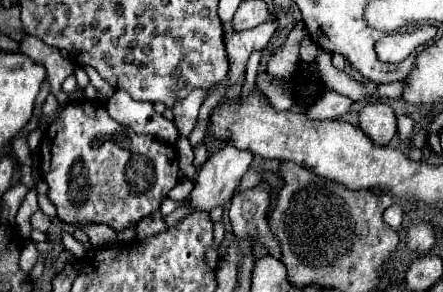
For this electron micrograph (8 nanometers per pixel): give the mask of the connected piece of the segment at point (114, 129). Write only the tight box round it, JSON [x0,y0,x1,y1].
[40,101,180,231]

